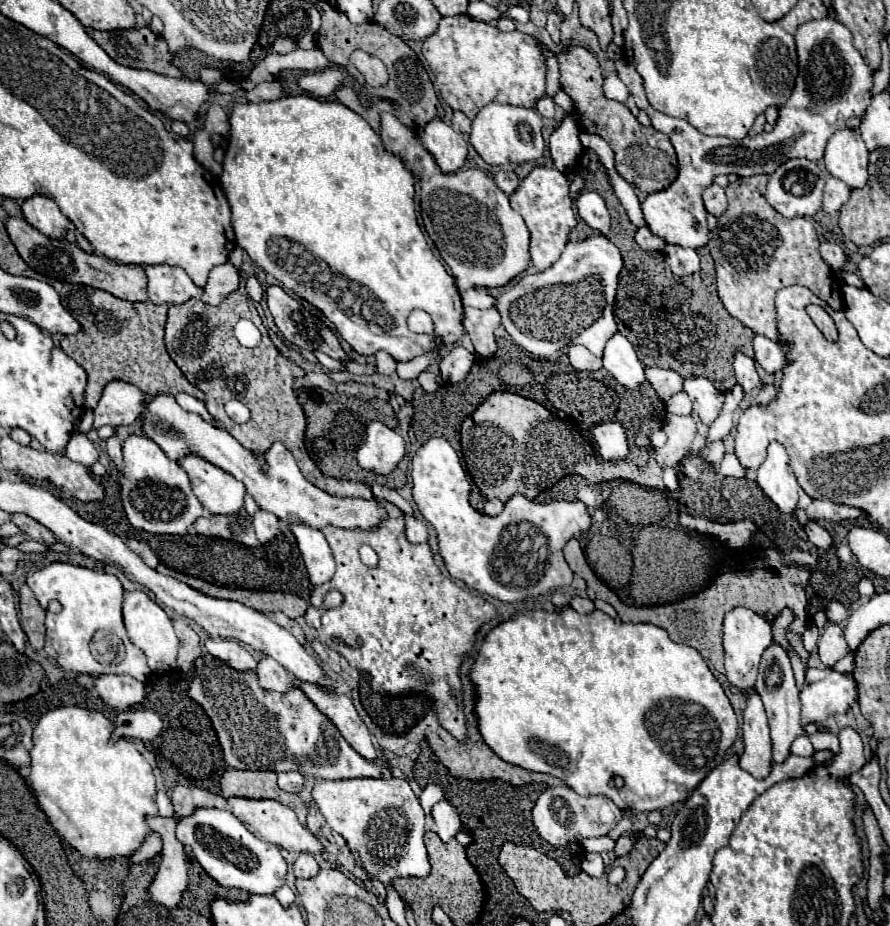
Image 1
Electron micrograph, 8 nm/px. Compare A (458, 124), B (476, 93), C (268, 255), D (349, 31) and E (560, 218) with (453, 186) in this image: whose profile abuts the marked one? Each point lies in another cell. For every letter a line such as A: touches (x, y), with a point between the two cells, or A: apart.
A: apart
B: apart
C: touches (395, 155)
D: touches (398, 119)
E: touches (525, 224)

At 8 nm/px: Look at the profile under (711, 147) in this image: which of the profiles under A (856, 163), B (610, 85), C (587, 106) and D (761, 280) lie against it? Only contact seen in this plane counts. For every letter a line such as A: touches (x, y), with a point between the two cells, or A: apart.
A: touches (832, 135)
B: touches (623, 81)
C: touches (675, 154)
D: touches (754, 175)

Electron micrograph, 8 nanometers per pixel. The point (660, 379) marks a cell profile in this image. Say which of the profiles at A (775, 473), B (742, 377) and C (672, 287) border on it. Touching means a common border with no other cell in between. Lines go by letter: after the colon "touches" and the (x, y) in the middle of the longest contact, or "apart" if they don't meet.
A: apart
B: apart
C: touches (666, 368)

